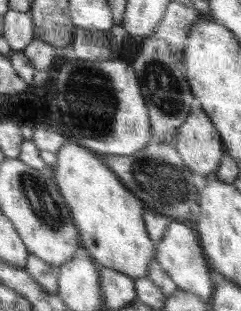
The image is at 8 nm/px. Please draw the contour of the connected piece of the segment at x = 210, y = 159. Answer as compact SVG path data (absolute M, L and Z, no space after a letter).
M204 110L189 112L177 128L173 144L186 167L199 174L200 180L215 173L222 162L222 137Z

